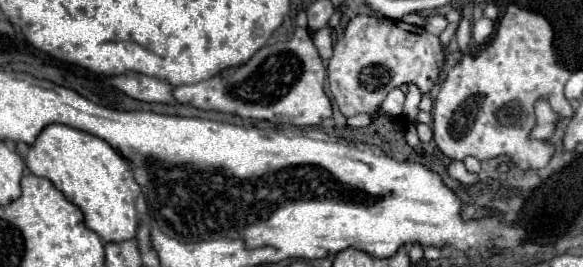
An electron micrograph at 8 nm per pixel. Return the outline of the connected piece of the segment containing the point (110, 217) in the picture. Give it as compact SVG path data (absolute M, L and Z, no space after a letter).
M48 125L34 145L30 145L26 165L34 175L52 181L52 185L84 213L84 225L102 241L122 243L136 237L148 205L132 175L130 163L106 141L66 125Z

